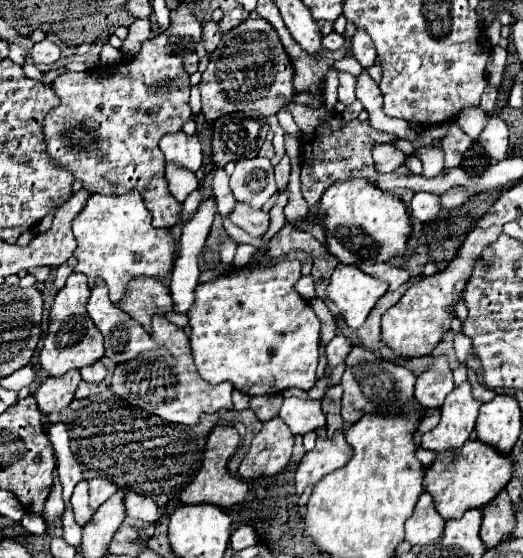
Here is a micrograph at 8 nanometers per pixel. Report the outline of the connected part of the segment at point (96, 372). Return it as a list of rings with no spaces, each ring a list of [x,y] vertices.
[[[98,361],[98,363],[94,363],[94,365],[88,365],[88,367],[80,369],[80,373],[82,373],[82,379],[84,379],[84,381],[100,383],[100,381],[104,381],[104,377],[106,377],[106,367]]]

